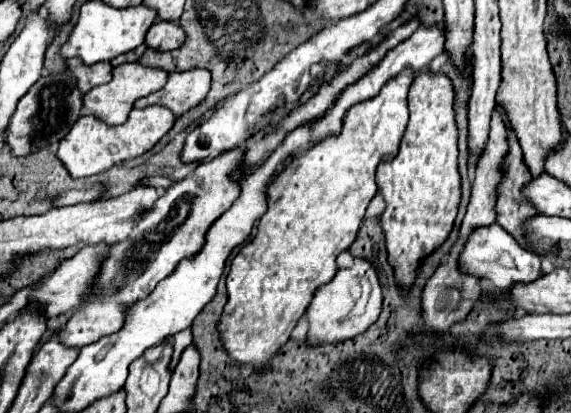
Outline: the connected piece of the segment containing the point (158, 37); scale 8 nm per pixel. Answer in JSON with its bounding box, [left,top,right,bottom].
[146,20,186,50]

